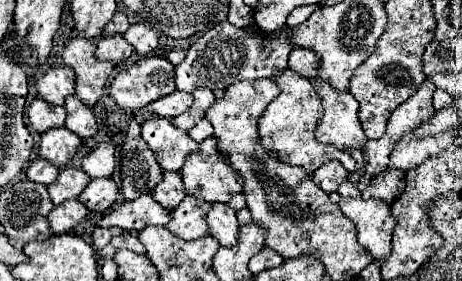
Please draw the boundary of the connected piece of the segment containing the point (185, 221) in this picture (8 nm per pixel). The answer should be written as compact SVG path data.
M185 195L185 199L171 211L171 221L165 225L165 229L187 241L207 235L205 213L209 211L209 205L211 203L207 201Z

